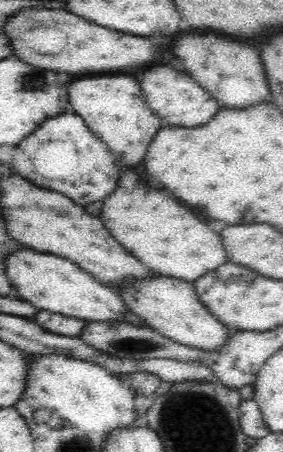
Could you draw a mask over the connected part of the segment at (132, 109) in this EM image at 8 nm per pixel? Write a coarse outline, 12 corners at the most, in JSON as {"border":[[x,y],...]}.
{"border":[[131,75],[77,79],[69,103],[119,165],[161,119]]}

